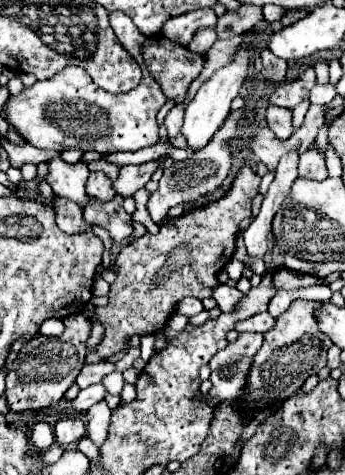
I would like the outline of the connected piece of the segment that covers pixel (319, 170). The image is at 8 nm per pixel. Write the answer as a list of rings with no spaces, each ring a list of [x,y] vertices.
[[[311,147],[303,157],[299,157],[299,177],[307,177],[313,181],[327,179],[327,169],[325,169],[325,159],[317,153],[315,147]]]

